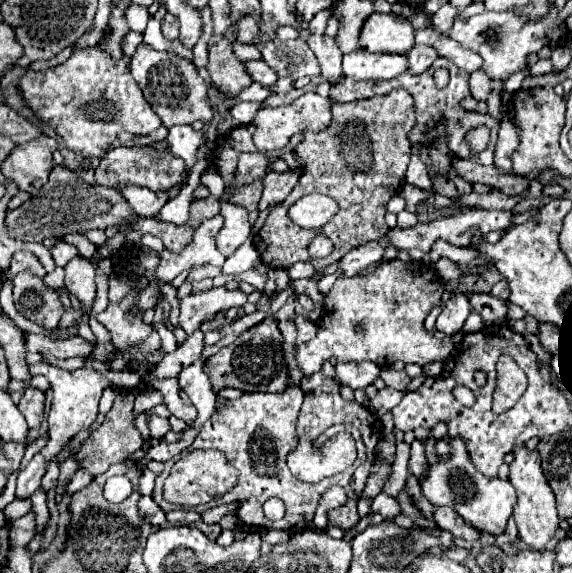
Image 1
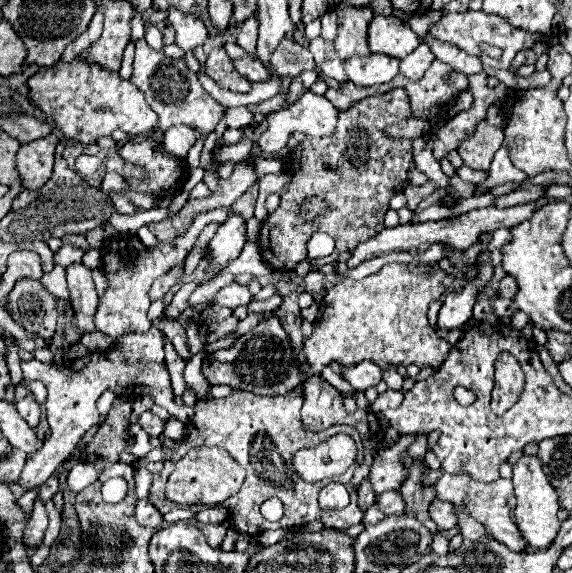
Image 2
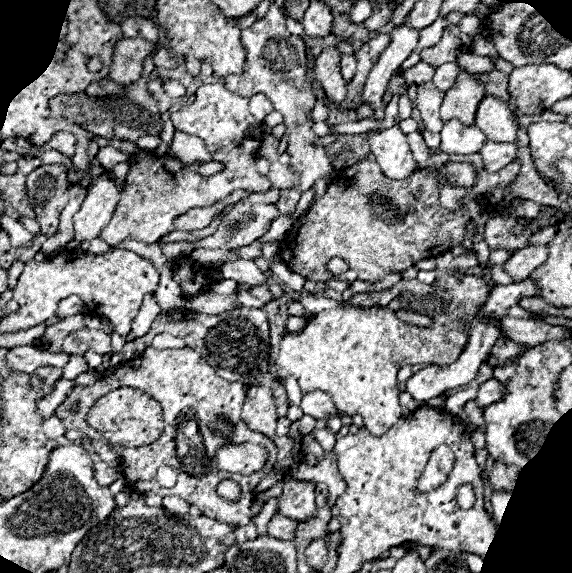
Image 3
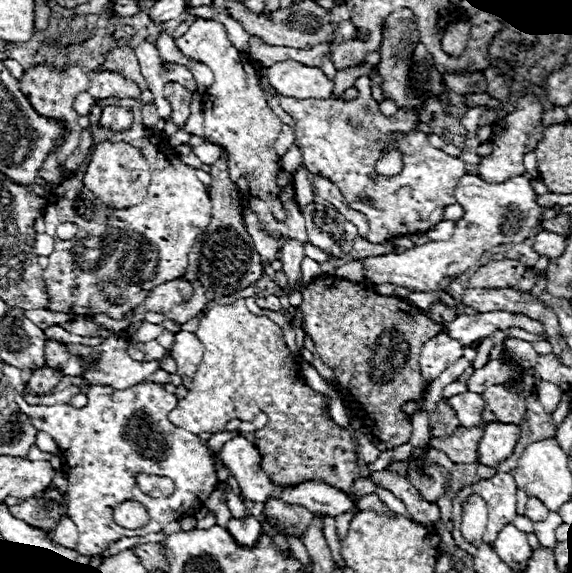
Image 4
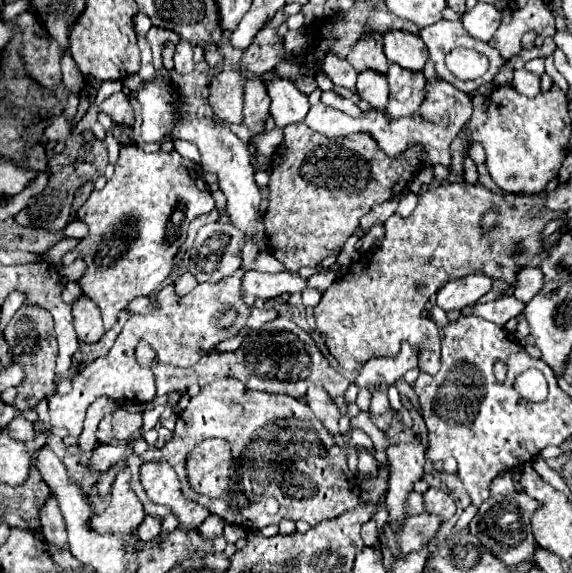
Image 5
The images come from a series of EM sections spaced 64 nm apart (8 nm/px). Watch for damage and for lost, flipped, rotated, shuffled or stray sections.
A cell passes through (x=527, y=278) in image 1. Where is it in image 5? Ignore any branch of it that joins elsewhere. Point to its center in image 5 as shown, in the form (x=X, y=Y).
(x=562, y=314)

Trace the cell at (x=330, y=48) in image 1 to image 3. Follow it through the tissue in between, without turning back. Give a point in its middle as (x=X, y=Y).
(x=428, y=99)

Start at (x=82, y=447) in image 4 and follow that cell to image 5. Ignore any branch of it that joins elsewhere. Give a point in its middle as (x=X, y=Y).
(x=488, y=427)

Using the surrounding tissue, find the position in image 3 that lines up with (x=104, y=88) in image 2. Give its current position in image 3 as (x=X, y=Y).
(x=219, y=26)

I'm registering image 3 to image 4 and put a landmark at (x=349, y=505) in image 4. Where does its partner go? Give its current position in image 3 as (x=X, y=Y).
(x=512, y=290)

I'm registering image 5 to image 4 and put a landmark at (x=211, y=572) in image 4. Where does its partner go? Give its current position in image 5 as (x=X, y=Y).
(x=567, y=305)

